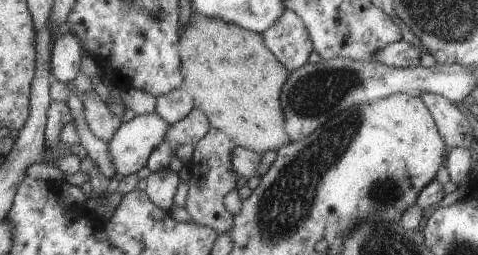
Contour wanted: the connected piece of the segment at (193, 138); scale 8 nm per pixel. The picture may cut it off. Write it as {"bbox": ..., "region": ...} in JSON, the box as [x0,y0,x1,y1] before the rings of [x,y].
{"bbox":[165,108,212,147],"region":[[[193,108],[186,118],[169,125],[165,138],[175,144],[193,145],[195,147],[212,128],[206,113]]]}

